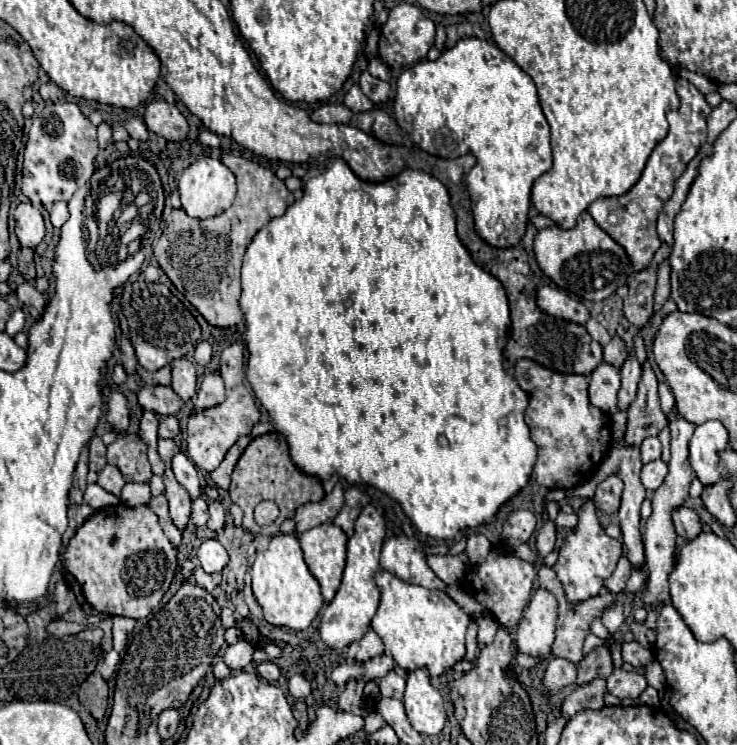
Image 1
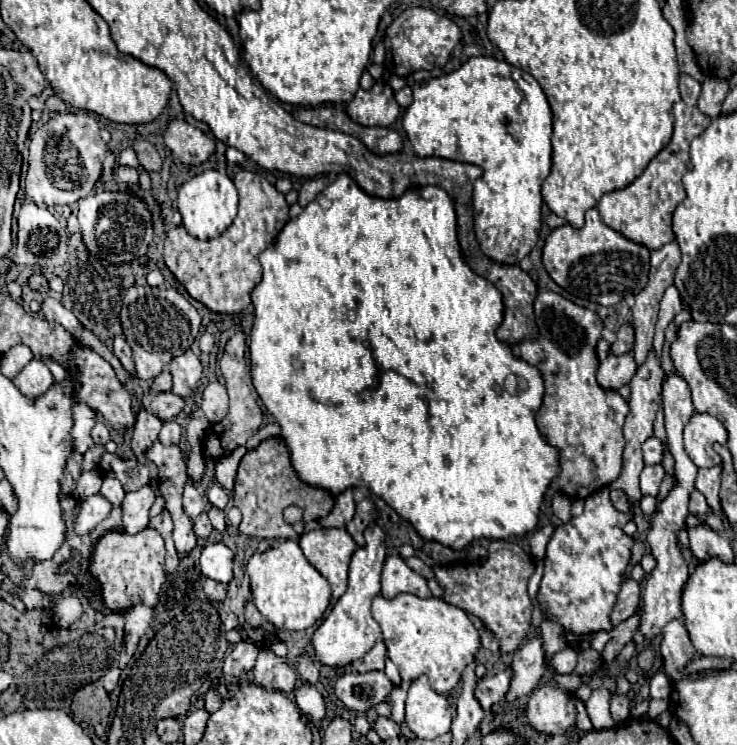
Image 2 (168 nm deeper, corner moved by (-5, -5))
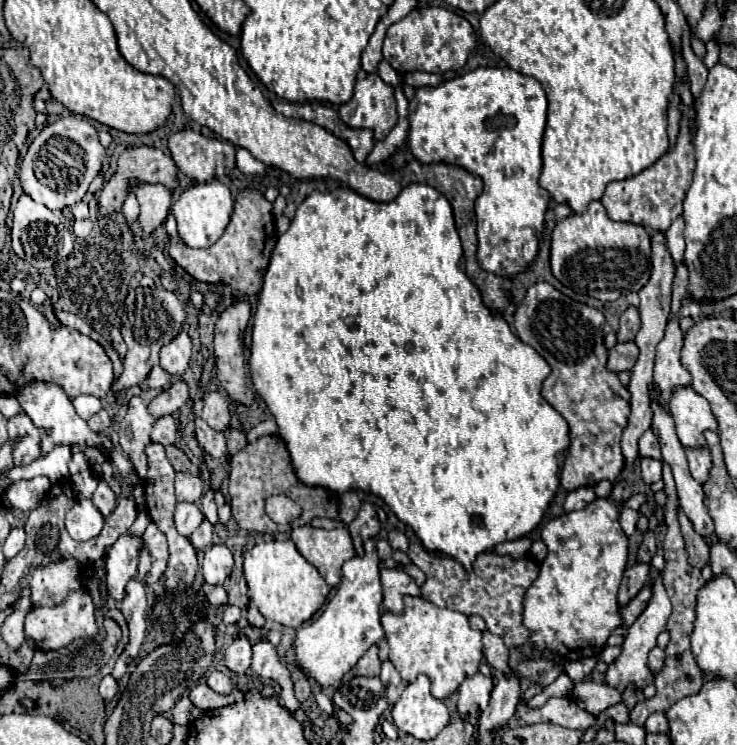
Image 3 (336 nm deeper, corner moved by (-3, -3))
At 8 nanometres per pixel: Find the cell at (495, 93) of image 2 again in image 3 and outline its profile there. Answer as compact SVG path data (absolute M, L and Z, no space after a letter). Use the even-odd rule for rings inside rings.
M477 67L437 87L421 87L409 103L409 151L421 163L459 165L483 179L483 191L475 201L477 261L481 269L501 277L521 273L535 257L549 193L539 187L543 169L541 143L547 125L547 97L535 77L521 75L511 67Z

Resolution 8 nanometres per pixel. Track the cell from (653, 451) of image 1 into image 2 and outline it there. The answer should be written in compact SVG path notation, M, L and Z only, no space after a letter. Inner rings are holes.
M649 437L643 443L643 461L645 461L645 465L657 465L657 463L661 463L661 459L663 459L661 441L655 439L655 437Z

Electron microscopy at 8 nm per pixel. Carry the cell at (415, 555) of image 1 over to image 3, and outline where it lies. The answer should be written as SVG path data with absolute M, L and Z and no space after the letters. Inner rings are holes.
M383 567L381 583L383 583L383 607L391 613L403 611L403 595L421 595L421 587L401 567L395 569Z

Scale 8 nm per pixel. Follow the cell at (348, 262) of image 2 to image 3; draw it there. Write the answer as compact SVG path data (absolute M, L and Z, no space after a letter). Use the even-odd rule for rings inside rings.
M409 185L405 187L397 199L389 201L389 203L375 203L375 201L369 201L361 195L357 195L355 191L351 191L349 187L337 187L333 193L321 193L321 191L313 191L297 209L289 229L277 239L277 245L271 253L271 261L269 261L269 267L267 267L267 273L265 273L265 283L263 283L263 289L259 293L259 303L257 303L257 311L255 311L255 319L253 319L253 339L251 339L251 357L249 357L249 373L251 373L251 381L253 381L253 387L257 389L257 393L261 395L261 399L267 403L269 411L273 413L277 425L279 425L279 435L283 437L287 449L289 449L289 455L291 455L291 461L293 461L293 467L295 467L295 473L297 477L305 483L305 485L317 485L317 487L325 487L333 493L345 493L349 489L361 489L361 491L367 491L367 493L373 493L377 497L381 497L391 509L393 513L399 517L399 521L407 523L413 527L413 531L417 533L417 537L423 541L423 547L427 551L441 551L449 557L453 557L455 561L459 561L465 569L471 569L471 563L475 561L475 557L487 549L491 549L493 545L501 543L501 541L513 541L513 539L519 539L523 535L527 535L529 531L533 531L541 519L543 519L543 513L547 509L547 505L551 503L557 487L559 487L559 471L561 471L561 463L559 463L559 457L563 453L567 453L569 449L569 429L567 429L567 421L543 399L541 395L541 385L543 381L547 379L551 367L547 365L547 361L529 345L521 343L509 329L507 321L497 315L497 319L493 317L493 313L485 307L481 295L479 295L479 289L471 283L471 279L463 273L461 269L461 257L463 257L463 249L461 249L461 241L459 241L459 235L457 235L457 229L455 229L455 221L453 221L453 209L449 205L449 201L431 185Z

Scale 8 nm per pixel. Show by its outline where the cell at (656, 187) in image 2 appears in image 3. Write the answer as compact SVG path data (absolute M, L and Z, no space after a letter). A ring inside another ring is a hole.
M679 103L681 111L681 121L679 121L679 135L675 147L671 147L665 155L661 155L651 167L643 169L639 175L633 175L623 181L609 183L601 203L613 221L625 221L625 223L635 223L641 225L649 231L661 231L665 233L669 225L683 213L681 201L685 197L685 191L691 183L691 175L695 169L695 129L691 127L691 117L689 117L689 107L685 103Z

